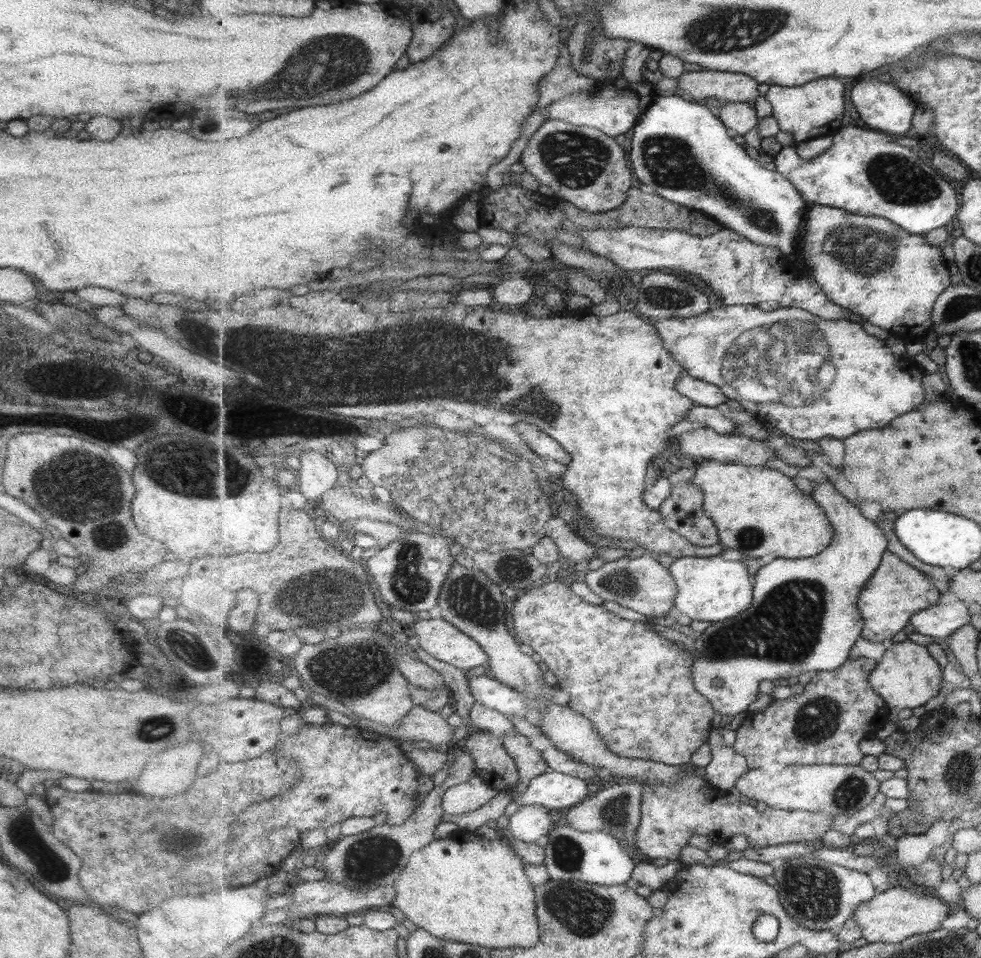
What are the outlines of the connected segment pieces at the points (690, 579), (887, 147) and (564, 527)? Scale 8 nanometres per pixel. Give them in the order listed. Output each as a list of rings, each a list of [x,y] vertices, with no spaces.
[[[687,556],[674,559],[669,569],[678,586],[674,606],[692,620],[729,620],[738,617],[753,602],[754,578],[743,560],[723,560],[718,556]]]
[[[857,122],[843,126],[833,137],[833,147],[813,160],[803,160],[796,144],[782,148],[773,160],[776,170],[796,184],[809,205],[842,208],[860,213],[861,216],[883,216],[907,232],[921,235],[947,226],[961,210],[962,204],[959,204],[957,190],[945,180],[945,177],[939,176],[940,172],[935,170],[935,167],[931,168],[929,164],[925,164],[911,148],[896,144],[886,137],[885,133]]]
[[[561,524],[557,528],[547,530],[547,536],[551,537],[559,545],[565,568],[588,558],[591,558],[591,565],[597,564],[597,557],[595,559],[593,557],[597,549],[590,543],[585,542],[575,532],[575,527],[568,524]]]

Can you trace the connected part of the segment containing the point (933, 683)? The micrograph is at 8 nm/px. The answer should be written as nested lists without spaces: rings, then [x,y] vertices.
[[[906,640],[894,644],[887,650],[883,660],[870,674],[870,681],[876,691],[887,701],[891,714],[890,720],[896,724],[900,720],[897,716],[901,710],[925,706],[929,700],[939,696],[944,684],[943,667],[924,645]]]

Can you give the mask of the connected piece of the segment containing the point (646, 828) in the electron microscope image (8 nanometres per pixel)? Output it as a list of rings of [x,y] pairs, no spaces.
[[[689,773],[675,787],[660,782],[645,784],[641,800],[642,823],[637,831],[639,849],[650,859],[680,861],[682,850],[692,834],[705,834],[713,843],[725,841],[741,834],[752,849],[787,843],[820,840],[831,830],[833,816],[826,812],[789,811],[767,807],[759,813],[755,806],[735,801],[727,803],[726,792],[713,788],[705,777]]]

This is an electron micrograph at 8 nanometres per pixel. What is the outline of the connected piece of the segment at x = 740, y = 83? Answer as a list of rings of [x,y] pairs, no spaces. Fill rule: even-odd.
[[[699,68],[695,71],[687,71],[679,78],[678,94],[691,94],[693,100],[703,103],[707,98],[717,98],[720,102],[754,102],[761,92],[759,92],[759,84],[752,76],[735,72],[721,72]]]

